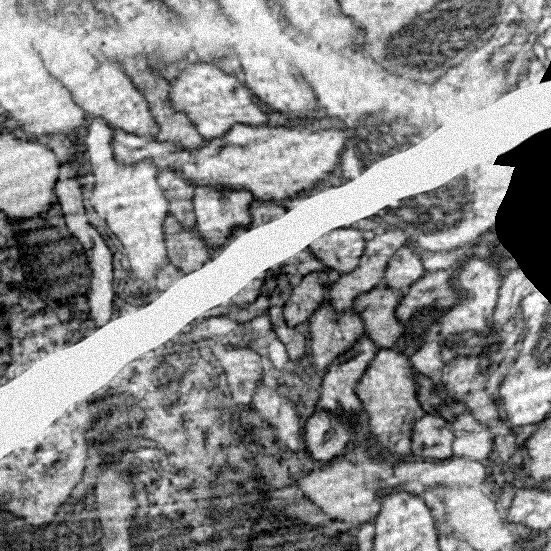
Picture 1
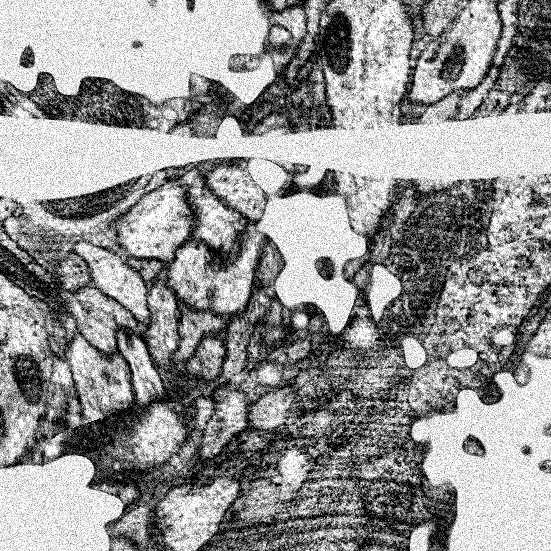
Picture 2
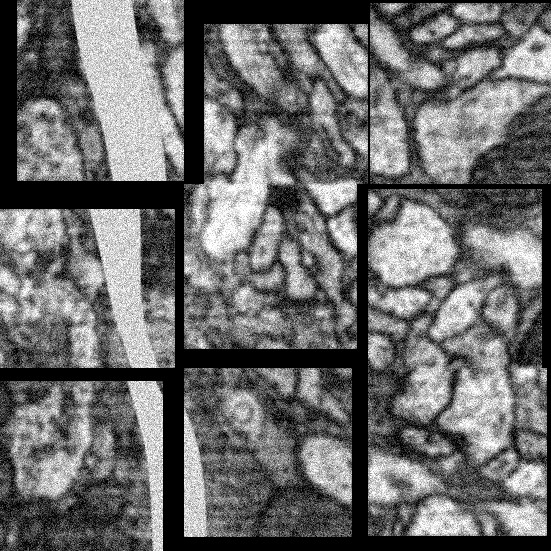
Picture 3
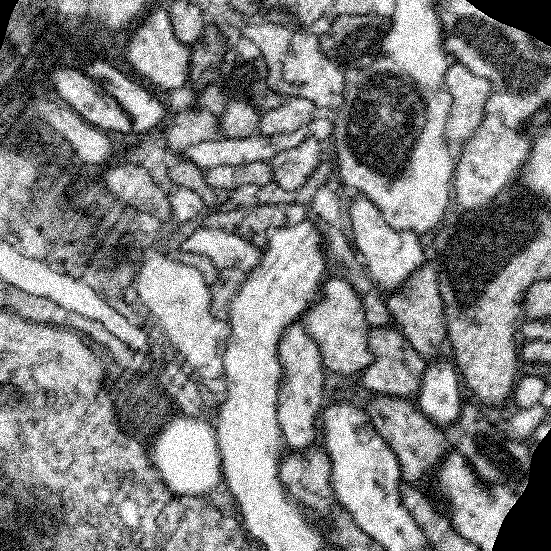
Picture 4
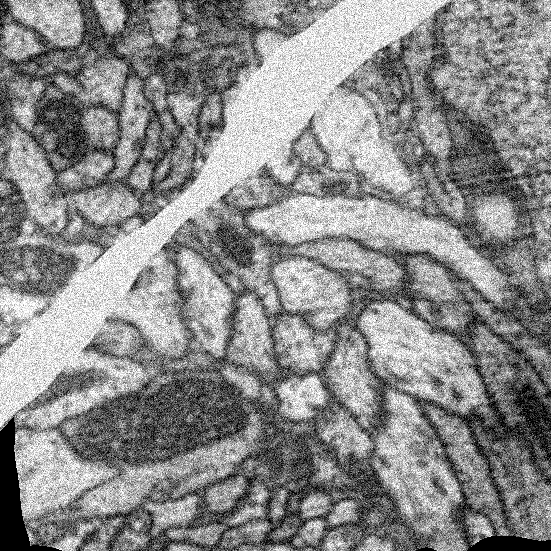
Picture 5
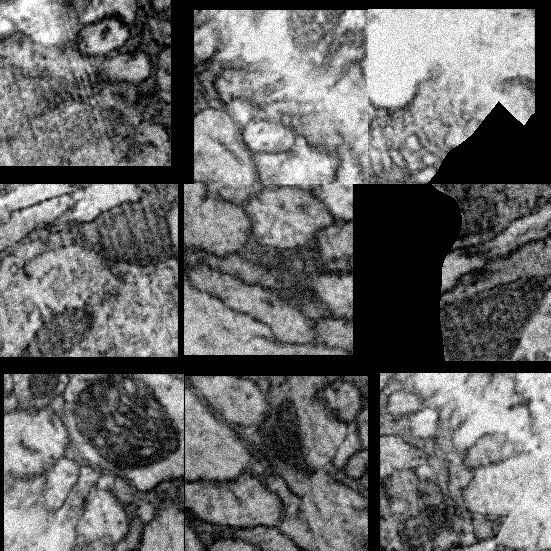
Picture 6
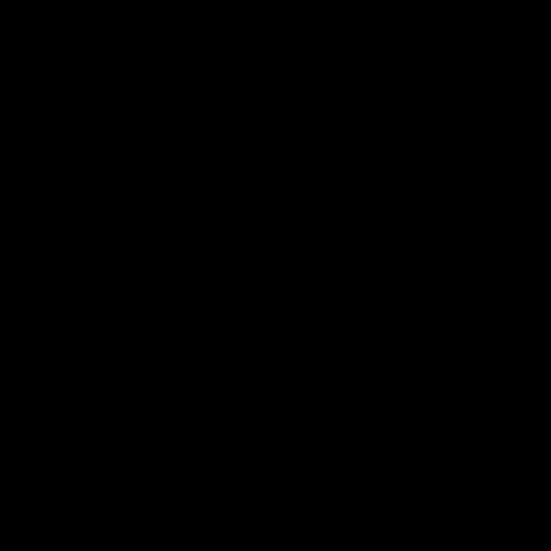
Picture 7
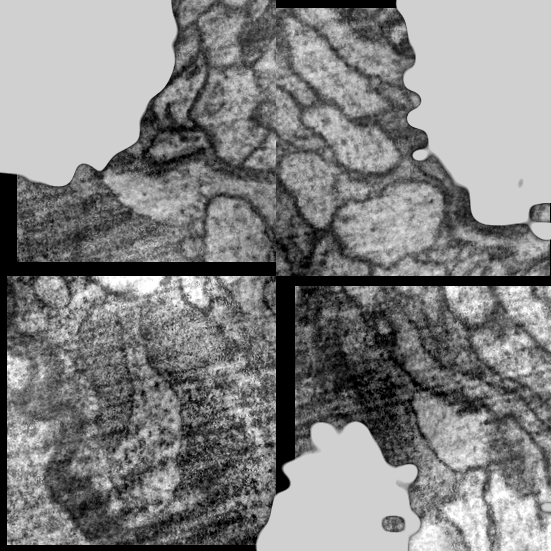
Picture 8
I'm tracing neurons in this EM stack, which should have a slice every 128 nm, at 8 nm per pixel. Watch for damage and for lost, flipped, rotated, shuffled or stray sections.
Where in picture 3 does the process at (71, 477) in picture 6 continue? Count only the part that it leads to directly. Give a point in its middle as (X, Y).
(502, 313)

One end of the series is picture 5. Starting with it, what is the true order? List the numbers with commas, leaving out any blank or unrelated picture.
5, 4, 6, 1, 8, 3, 2

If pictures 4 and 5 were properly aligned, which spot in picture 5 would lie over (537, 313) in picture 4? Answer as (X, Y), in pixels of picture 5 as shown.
(235, 490)

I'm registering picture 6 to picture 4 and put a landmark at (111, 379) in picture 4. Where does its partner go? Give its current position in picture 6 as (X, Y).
(102, 243)

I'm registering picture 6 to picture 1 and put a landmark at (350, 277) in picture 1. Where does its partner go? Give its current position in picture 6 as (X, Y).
(76, 520)

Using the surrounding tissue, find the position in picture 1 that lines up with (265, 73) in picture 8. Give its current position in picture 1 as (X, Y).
(437, 353)

